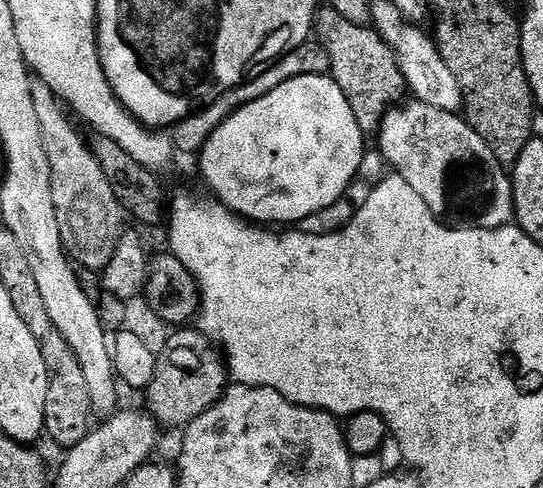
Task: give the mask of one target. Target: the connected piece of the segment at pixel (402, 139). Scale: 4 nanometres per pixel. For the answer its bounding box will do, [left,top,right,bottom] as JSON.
[378,100,514,230]

